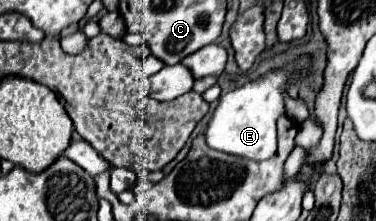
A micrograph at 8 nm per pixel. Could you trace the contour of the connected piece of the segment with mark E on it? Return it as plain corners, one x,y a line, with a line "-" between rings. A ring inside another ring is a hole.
305,53
297,57
295,61
289,61
281,69
271,69
263,77
245,83
243,87
237,87
223,95
219,99
219,105
207,125
207,145
211,149
243,157
243,159
269,159
277,151
275,147
275,137
277,137
277,119
285,113
285,101
287,101
287,91
289,87
299,81
299,79
311,79
313,75
313,55

